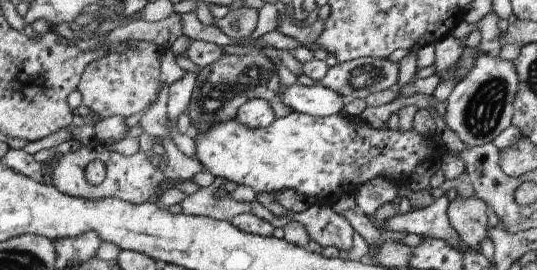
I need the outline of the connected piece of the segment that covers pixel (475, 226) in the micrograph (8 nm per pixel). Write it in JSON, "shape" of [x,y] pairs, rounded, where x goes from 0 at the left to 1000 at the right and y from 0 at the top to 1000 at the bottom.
{"shape":[[[847,733],[832,763],[832,815],[836,837],[855,867],[864,904],[881,933],[892,930],[896,889],[905,878],[907,800],[905,756],[899,741],[881,733]]]}

